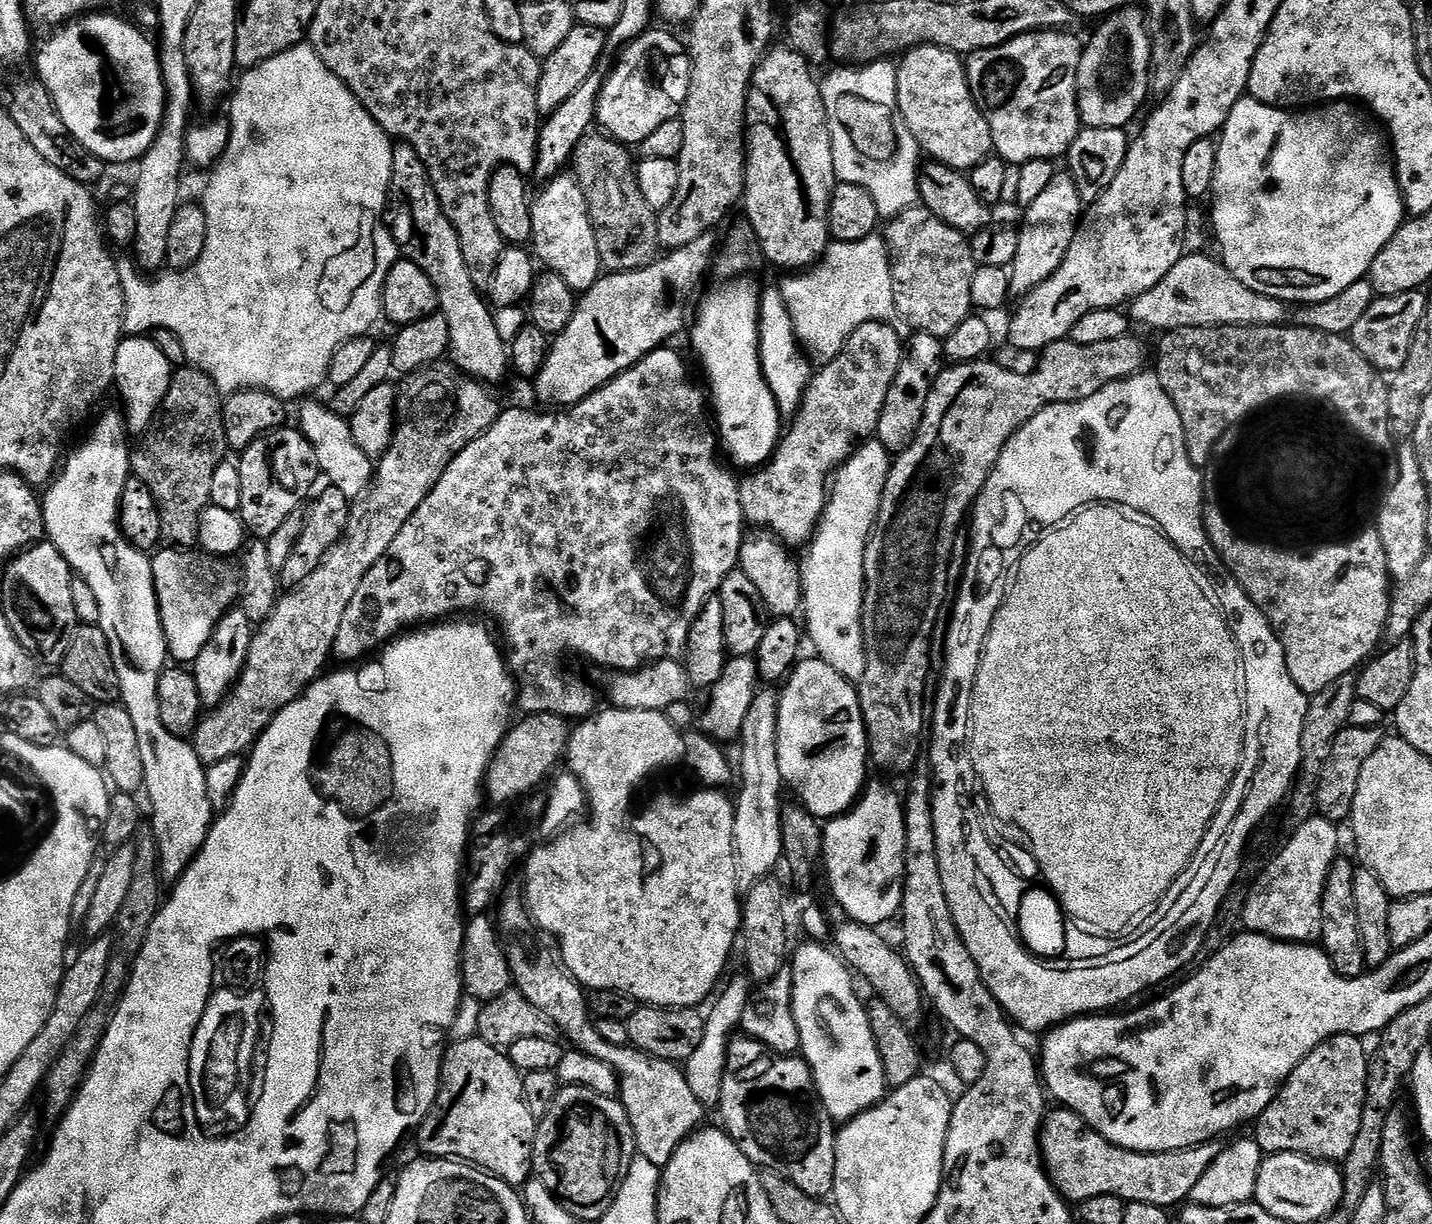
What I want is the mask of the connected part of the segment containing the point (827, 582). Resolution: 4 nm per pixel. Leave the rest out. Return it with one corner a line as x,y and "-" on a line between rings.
865,442
856,453
836,469
830,484
828,505
824,507
824,516
816,527
816,535
810,541
808,553
799,561
801,590
803,592
802,617
806,625
806,636
812,639
816,647
815,655
825,660
838,674
846,679
858,682
866,670
864,653
864,627
862,626
862,606
864,605
864,551
868,535
876,521
876,515
882,502
884,483
888,477
890,453
878,442

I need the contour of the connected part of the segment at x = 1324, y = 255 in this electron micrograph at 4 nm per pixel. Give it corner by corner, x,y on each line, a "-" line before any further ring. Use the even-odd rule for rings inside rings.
1251,98
1238,101
1234,110
1230,110
1230,118
1224,123
1218,136
1216,177
1210,196
1211,200
1213,199
1212,224
1216,227
1216,240
1220,243
1221,254
1219,255
1224,265
1234,274
1234,278
1242,282
1242,286
1250,286
1250,290
1258,294
1266,294
1270,298
1278,298
1296,306
1326,302
1342,294
1346,286
1354,286
1354,282
1367,277
1374,258
1378,258
1378,250
1382,250
1382,246
1386,246
1386,242
1394,238
1394,234
1404,223
1406,209
1396,181
1396,165
1390,155
1389,141
1385,133
1363,111
1360,113
1359,110
1361,111
1352,102
1328,102
1323,106
1313,107
1303,114
1297,114
1292,110
1272,108

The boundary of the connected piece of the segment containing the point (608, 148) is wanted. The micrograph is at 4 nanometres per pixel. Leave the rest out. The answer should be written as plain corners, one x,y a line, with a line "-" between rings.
589,134
578,142
570,161
589,204
589,216
597,236
600,263
608,272
630,272
653,264
661,255
657,209
646,202
636,177
636,164
627,147
607,134

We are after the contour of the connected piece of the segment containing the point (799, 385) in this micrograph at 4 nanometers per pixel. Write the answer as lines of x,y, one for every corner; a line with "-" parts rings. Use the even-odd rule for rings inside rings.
776,286
765,287
760,293
760,365
781,413
788,418
795,416
804,397
804,389
812,381
814,368
800,347
790,310
786,310
786,298
782,298

